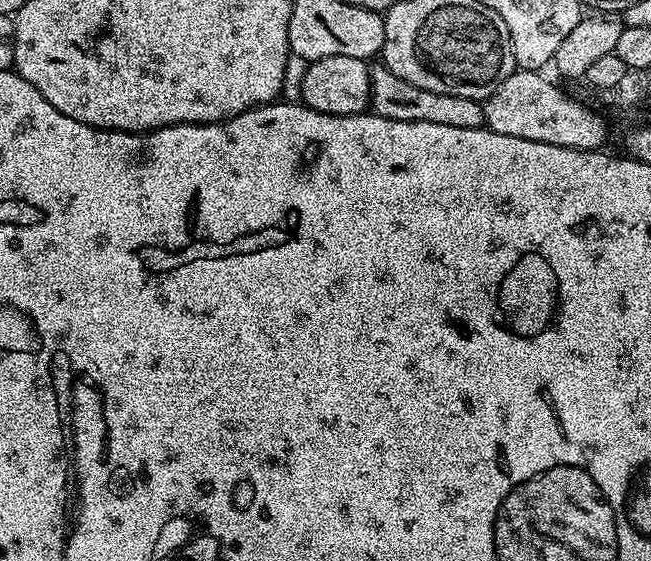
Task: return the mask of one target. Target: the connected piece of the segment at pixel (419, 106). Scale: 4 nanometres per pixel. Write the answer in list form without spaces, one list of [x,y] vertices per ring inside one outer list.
[[[383,62],[373,63],[370,68],[370,108],[375,115],[398,122],[434,122],[434,126],[458,126],[458,130],[485,127],[484,104],[481,101],[458,98],[455,94],[434,94],[434,90],[410,86],[406,78],[398,78],[398,74],[394,74]]]

